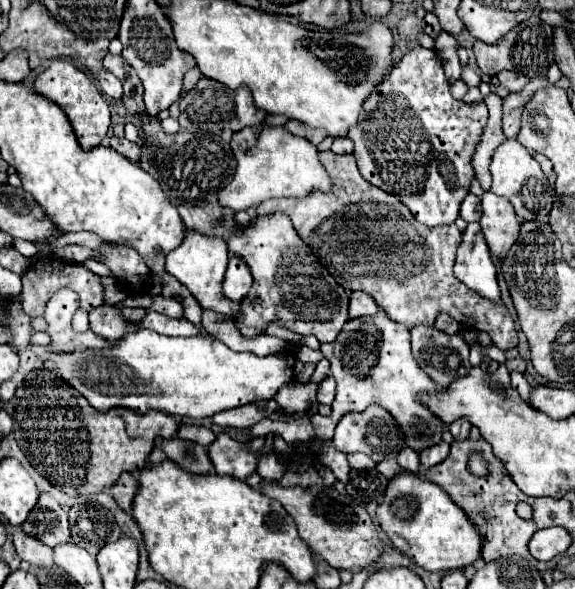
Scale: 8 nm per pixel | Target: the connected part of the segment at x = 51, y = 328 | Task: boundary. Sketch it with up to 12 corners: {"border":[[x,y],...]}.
{"border":[[58,290],[44,320],[50,350],[72,352],[112,346],[94,332],[74,332],[78,294]]}

